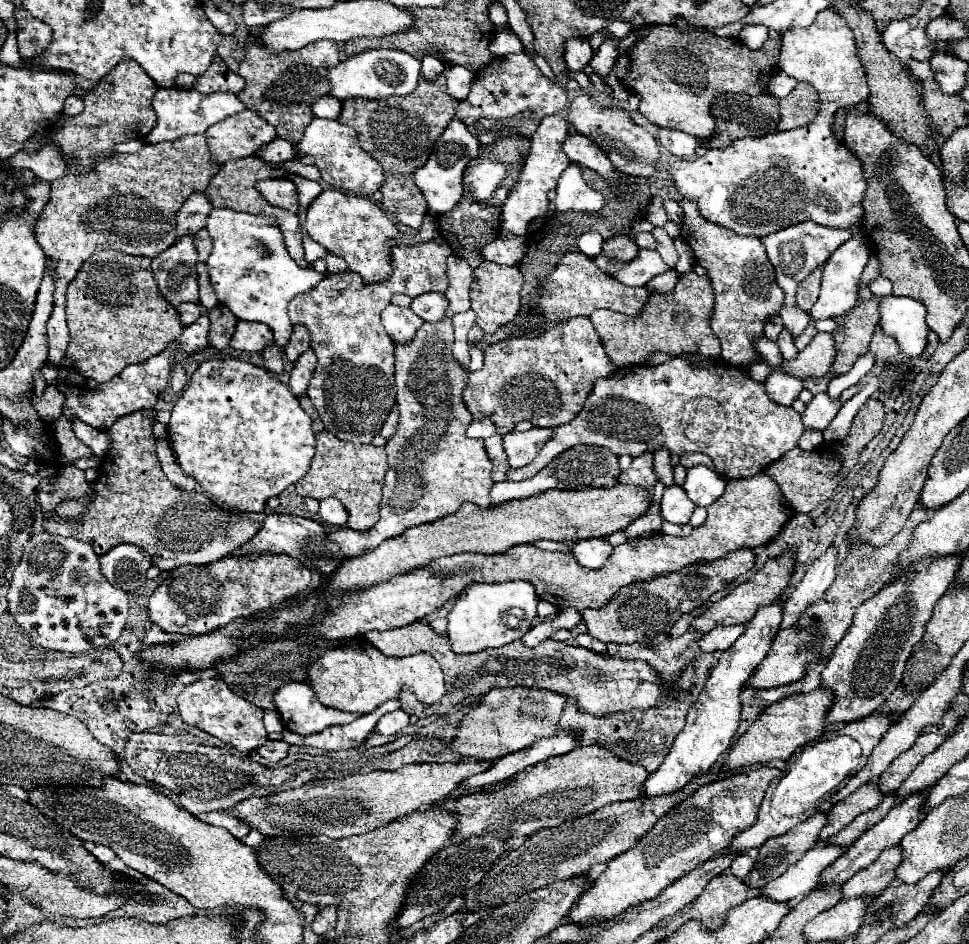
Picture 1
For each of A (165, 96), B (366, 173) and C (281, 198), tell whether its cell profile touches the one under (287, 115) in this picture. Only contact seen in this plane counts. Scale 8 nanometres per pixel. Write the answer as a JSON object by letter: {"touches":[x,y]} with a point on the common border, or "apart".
{"A":{"touches":[241,102]},"B":{"touches":[304,132]},"C":"apart"}

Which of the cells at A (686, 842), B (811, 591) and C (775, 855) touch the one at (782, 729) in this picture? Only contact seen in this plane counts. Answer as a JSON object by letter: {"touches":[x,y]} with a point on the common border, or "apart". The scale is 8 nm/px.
{"A":{"touches":[747,767]},"B":"apart","C":"apart"}

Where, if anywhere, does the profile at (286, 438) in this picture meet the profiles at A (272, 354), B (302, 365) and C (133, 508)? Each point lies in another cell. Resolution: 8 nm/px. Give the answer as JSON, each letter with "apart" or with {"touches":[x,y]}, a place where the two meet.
{"A":{"touches":[272,372]},"B":{"touches":[291,390]},"C":{"touches":[215,501]}}

